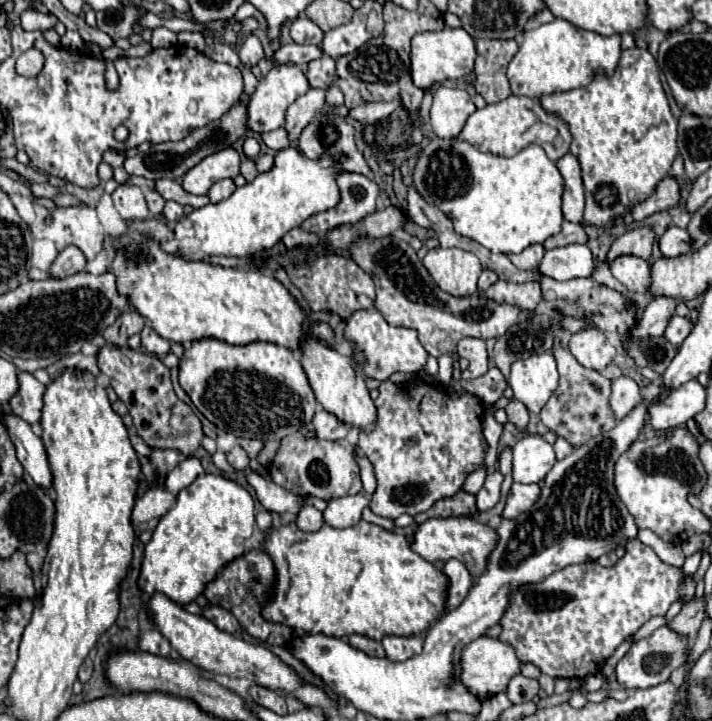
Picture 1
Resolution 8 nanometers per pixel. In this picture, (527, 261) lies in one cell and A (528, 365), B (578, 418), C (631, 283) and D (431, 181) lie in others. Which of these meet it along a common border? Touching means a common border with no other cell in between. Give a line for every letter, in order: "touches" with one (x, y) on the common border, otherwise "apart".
A: apart
B: apart
C: apart
D: touches (521, 251)

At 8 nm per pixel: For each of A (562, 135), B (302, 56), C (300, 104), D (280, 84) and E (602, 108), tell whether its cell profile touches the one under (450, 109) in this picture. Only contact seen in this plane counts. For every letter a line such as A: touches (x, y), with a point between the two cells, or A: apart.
A: touches (465, 122)
B: apart
C: apart
D: apart
E: apart

